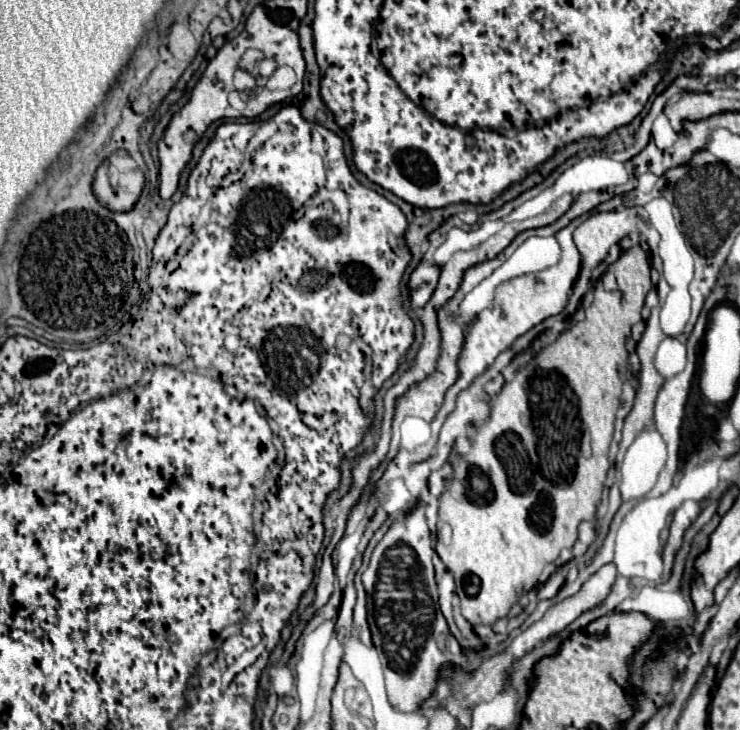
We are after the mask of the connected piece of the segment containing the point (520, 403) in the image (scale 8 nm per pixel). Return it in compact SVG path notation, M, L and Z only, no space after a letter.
M637 245L627 249L613 265L609 265L609 271L615 273L617 277L617 291L605 291L601 283L597 283L595 289L595 299L591 303L589 309L585 309L585 321L577 323L573 329L563 331L555 343L551 343L549 347L543 349L541 355L537 355L529 365L525 365L523 369L519 369L515 373L515 379L505 383L501 393L491 401L491 417L487 423L483 423L481 427L477 427L475 431L475 443L469 451L469 455L459 457L459 465L453 469L453 479L445 481L445 493L441 495L441 503L439 503L439 519L437 519L437 545L435 551L441 557L441 561L445 563L447 571L451 571L451 575L455 577L457 589L455 593L461 599L461 613L463 617L471 623L471 627L477 625L489 625L493 627L495 621L503 619L509 615L509 609L517 603L517 599L527 593L529 589L535 587L537 577L541 575L543 567L547 563L553 563L559 553L563 549L571 549L573 543L577 541L577 529L581 521L589 521L595 517L595 507L597 501L601 499L603 493L603 481L607 477L607 469L611 467L607 453L609 453L609 443L613 439L613 427L615 427L615 413L621 407L621 387L623 381L619 379L619 365L627 365L629 353L627 353L627 337L631 335L631 327L635 323L641 321L641 309L643 309L643 301L645 295L651 289L651 279L649 279L649 263L647 263L647 255L645 251Z

